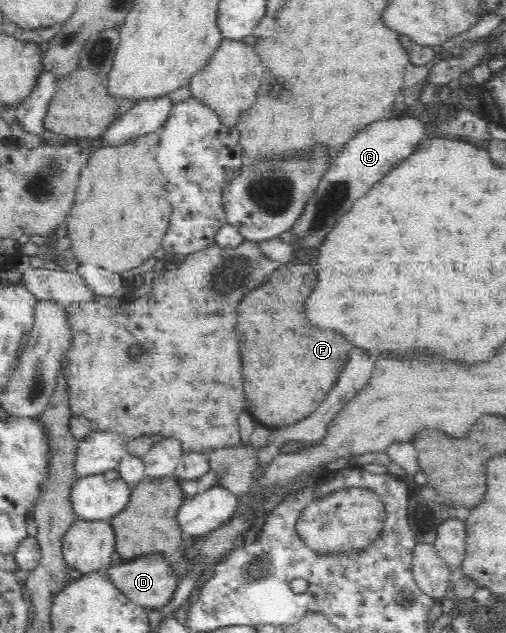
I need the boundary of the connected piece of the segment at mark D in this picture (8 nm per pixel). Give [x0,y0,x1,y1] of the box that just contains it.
[106,552,180,609]

